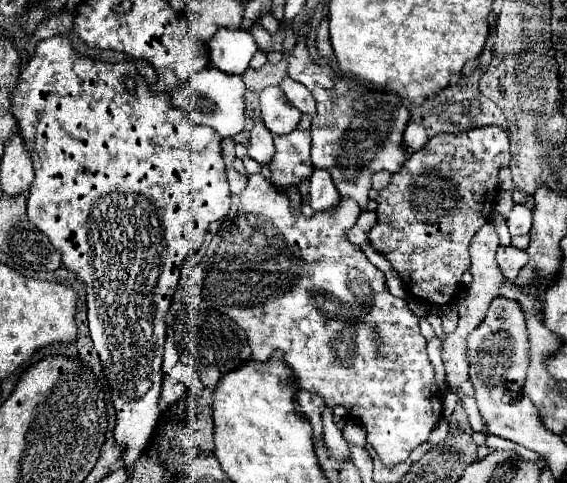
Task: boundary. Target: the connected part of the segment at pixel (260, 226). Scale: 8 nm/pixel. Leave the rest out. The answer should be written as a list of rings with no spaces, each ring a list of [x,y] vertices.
[[[249,175],[249,183],[247,187],[241,191],[241,205],[239,211],[231,217],[225,219],[219,227],[219,231],[213,235],[207,253],[203,255],[203,259],[193,267],[193,281],[201,287],[203,291],[203,301],[207,303],[207,307],[219,309],[221,313],[229,315],[231,319],[237,321],[239,327],[243,327],[243,331],[249,337],[249,345],[253,351],[253,359],[255,361],[269,361],[273,357],[275,351],[283,351],[283,363],[291,369],[293,379],[297,389],[305,389],[311,393],[317,393],[325,399],[325,405],[335,409],[337,405],[343,407],[347,411],[349,419],[359,419],[361,425],[367,431],[367,441],[373,445],[373,449],[377,451],[377,455],[381,457],[383,465],[393,467],[401,461],[405,461],[411,451],[425,443],[431,429],[439,423],[441,419],[441,399],[439,399],[439,387],[435,383],[435,369],[429,361],[427,355],[427,341],[425,337],[419,333],[419,319],[409,311],[405,299],[397,299],[389,293],[387,285],[385,285],[385,275],[383,271],[379,271],[361,251],[359,247],[355,247],[349,239],[347,239],[347,231],[355,225],[357,217],[361,215],[361,207],[349,199],[349,197],[339,197],[339,205],[333,211],[319,211],[313,217],[303,217],[303,215],[293,215],[291,211],[291,203],[289,197],[283,193],[277,193],[277,189],[261,175]]]

